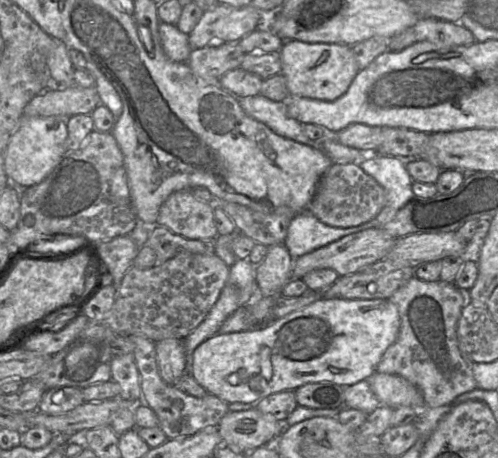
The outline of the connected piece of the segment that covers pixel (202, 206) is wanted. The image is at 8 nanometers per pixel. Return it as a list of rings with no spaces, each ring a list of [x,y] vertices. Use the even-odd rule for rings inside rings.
[[[190,189],[173,192],[161,205],[157,225],[187,239],[214,240],[219,234],[214,223],[213,203],[195,198]]]

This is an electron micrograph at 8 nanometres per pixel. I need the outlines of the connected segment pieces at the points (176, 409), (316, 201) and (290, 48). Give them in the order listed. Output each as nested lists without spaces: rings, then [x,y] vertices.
[[[131,335],[129,338],[135,343],[133,355],[139,371],[142,402],[155,412],[159,421],[158,426],[168,439],[185,438],[206,427],[217,426],[220,420],[230,411],[228,403],[213,394],[207,393],[204,397],[198,398],[165,383],[158,370],[156,342],[143,335]]]
[[[333,163],[320,178],[308,207],[317,219],[332,227],[345,228],[364,224],[375,218],[386,202],[383,187],[365,173],[358,163]]]
[[[298,40],[284,41],[279,50],[281,74],[285,77],[290,96],[332,101],[341,97],[358,74],[352,48],[336,43],[307,43]]]

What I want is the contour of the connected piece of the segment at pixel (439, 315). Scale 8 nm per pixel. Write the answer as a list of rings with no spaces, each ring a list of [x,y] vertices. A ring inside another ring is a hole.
[[[412,277],[389,298],[397,307],[400,330],[396,341],[381,357],[376,372],[402,376],[421,392],[425,407],[451,403],[459,395],[477,388],[473,363],[459,348],[457,324],[467,303],[466,293],[455,283],[433,282]]]

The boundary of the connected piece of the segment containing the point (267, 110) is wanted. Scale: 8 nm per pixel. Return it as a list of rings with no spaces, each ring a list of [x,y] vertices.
[[[260,94],[234,97],[248,116],[265,124],[274,133],[322,150],[322,142],[308,138],[303,131],[303,124],[288,115],[286,101],[275,102]]]

